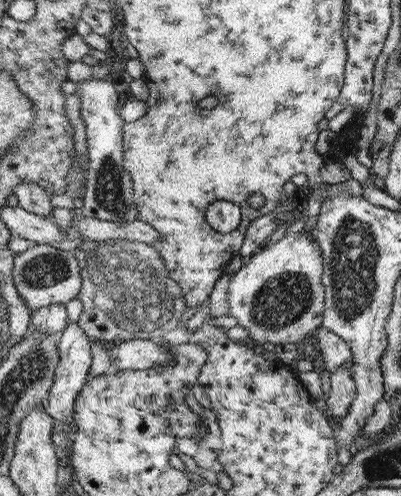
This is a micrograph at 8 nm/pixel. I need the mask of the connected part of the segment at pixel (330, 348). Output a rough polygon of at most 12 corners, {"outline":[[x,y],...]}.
{"outline":[[322,325],[313,335],[329,371],[352,359],[351,346]]}

